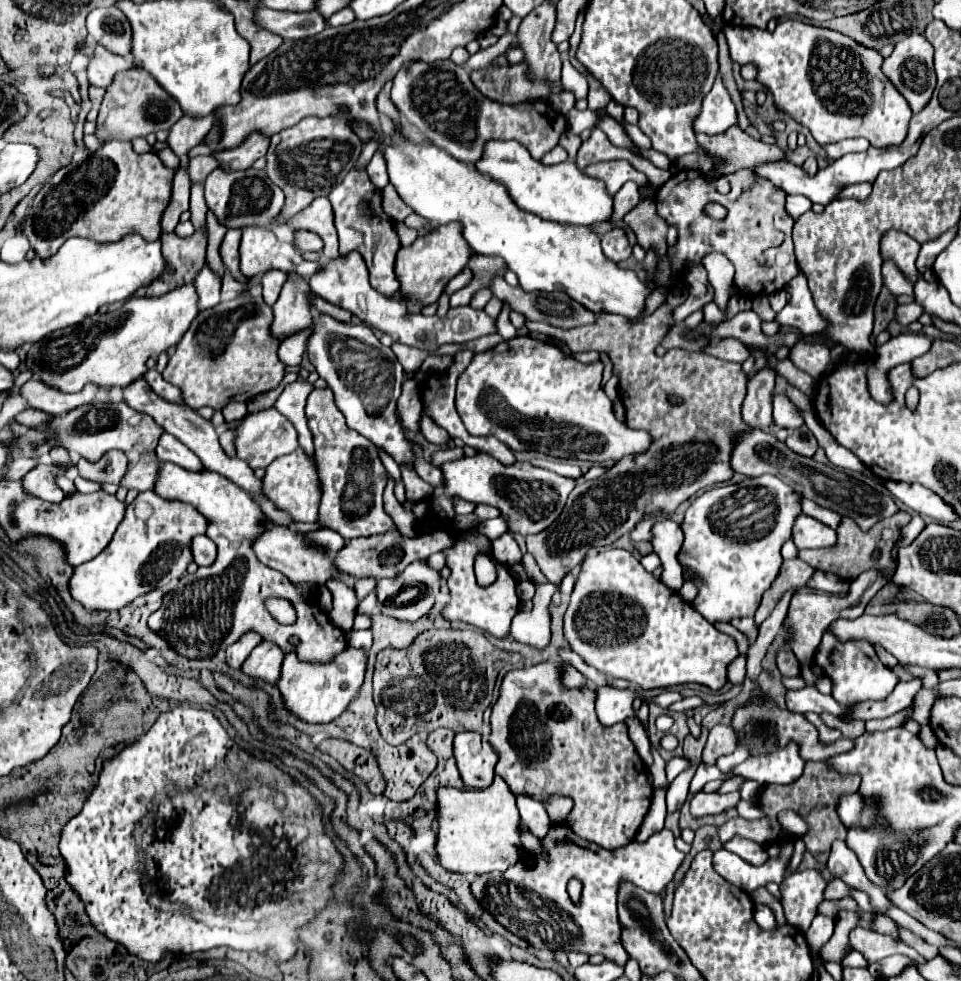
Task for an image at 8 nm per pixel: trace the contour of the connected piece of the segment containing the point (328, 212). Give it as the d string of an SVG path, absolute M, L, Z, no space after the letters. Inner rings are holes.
M320 196L318 200L314 200L310 204L310 208L302 210L298 216L294 216L288 226L292 230L296 228L306 228L306 230L312 230L316 234L320 234L320 238L324 240L324 258L326 260L334 260L338 258L338 236L334 232L334 218L332 218L332 208L330 208L330 202Z

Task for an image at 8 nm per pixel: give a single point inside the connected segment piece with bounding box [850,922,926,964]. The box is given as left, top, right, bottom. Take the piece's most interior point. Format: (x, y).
(874, 946)

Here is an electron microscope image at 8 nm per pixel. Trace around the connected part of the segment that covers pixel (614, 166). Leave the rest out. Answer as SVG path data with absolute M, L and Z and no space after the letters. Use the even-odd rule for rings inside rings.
M614 160L614 162L602 162L602 164L592 164L590 168L584 170L590 176L600 176L600 180L606 182L608 192L616 194L628 180L634 180L636 184L644 184L648 178L638 172L628 160Z

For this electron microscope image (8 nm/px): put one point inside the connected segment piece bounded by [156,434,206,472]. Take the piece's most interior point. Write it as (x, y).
(169, 450)

